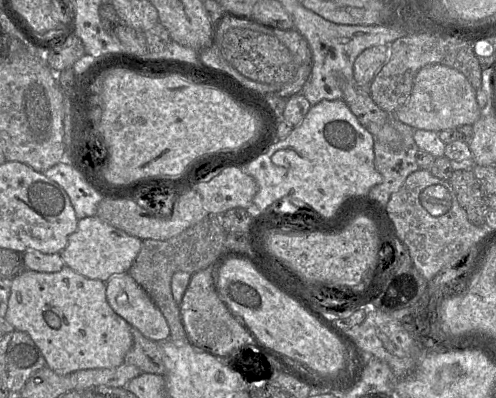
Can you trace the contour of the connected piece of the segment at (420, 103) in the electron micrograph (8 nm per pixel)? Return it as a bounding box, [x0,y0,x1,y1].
[395,64,480,132]

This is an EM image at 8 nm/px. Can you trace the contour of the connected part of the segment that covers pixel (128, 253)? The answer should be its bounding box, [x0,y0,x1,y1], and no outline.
[59,216,142,282]

